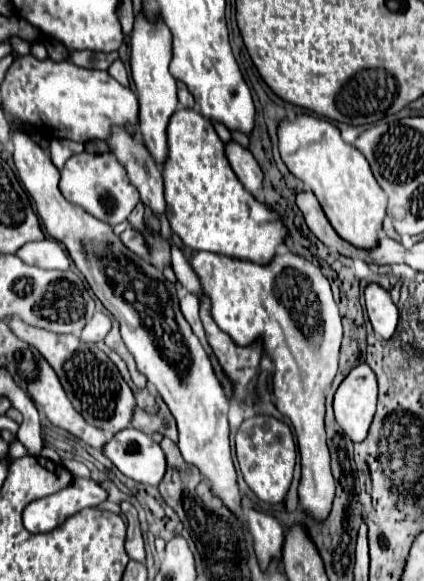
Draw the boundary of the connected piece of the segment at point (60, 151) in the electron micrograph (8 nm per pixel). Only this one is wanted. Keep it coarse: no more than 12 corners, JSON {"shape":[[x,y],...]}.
{"shape":[[55,139],[49,143],[49,155],[57,169],[73,155],[71,141]]}

